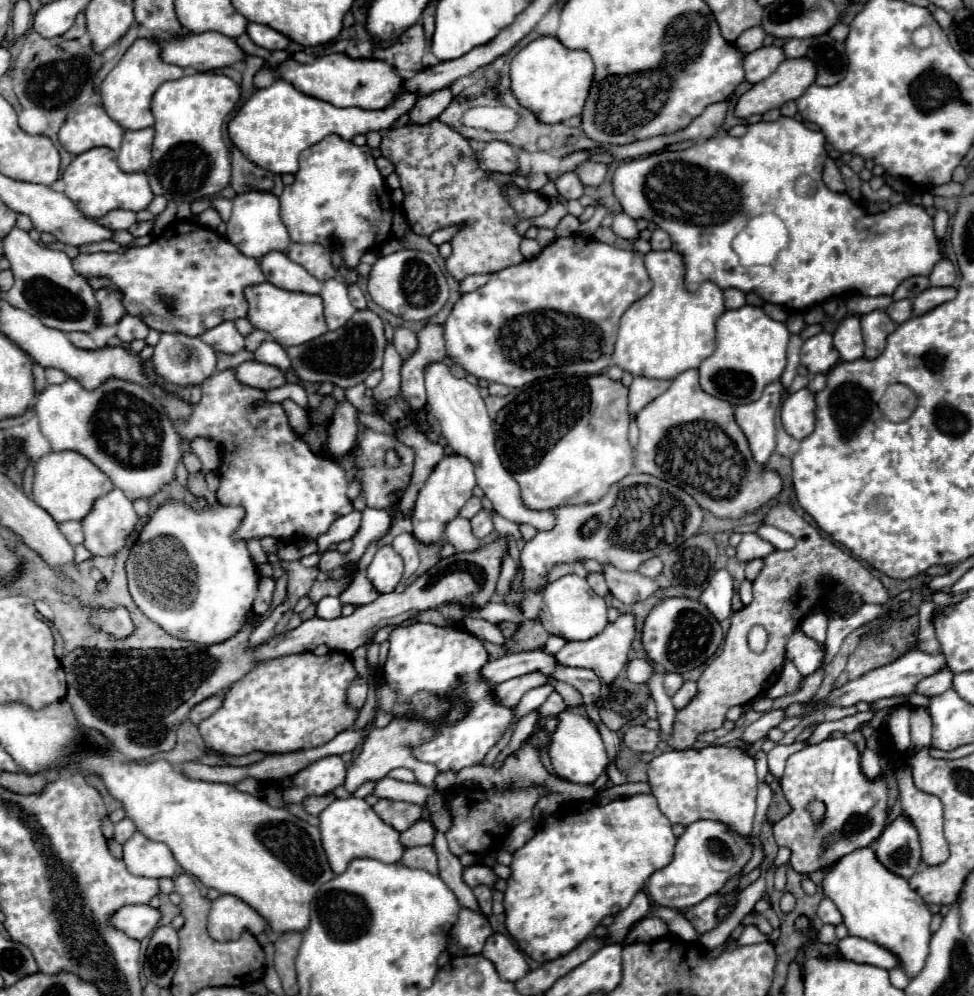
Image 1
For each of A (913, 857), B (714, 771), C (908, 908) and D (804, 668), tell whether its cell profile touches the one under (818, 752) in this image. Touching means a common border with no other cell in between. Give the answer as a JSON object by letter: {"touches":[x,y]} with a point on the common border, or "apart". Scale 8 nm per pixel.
{"A":{"touches":[881,834]},"B":"apart","C":{"touches":[847,853]},"D":"apart"}

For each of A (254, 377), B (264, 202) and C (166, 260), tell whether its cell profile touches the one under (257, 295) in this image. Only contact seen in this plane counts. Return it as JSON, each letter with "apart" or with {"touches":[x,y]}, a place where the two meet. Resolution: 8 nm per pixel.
{"A":"apart","B":"apart","C":{"touches":[247,298]}}

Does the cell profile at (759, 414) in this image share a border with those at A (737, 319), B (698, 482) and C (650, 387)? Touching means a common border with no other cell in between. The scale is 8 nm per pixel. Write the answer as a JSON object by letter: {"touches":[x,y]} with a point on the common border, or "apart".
{"A":{"touches":[760,395]},"B":{"touches":[747,439]},"C":"apart"}

